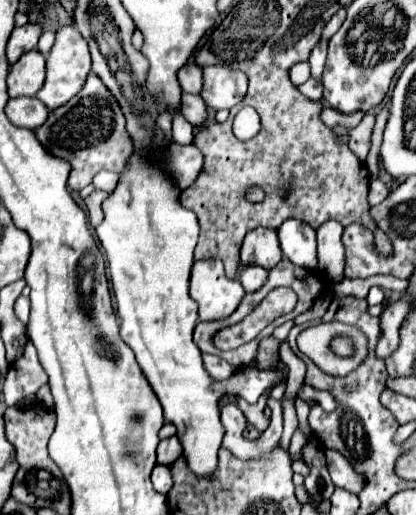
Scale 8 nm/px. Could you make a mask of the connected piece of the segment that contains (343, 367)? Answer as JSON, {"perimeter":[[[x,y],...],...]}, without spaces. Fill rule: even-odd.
{"perimeter":[[[337,321],[316,324],[302,330],[296,338],[298,348],[306,354],[322,372],[330,376],[346,376],[355,370],[367,355],[367,339],[365,335],[353,325]],[[333,337],[349,337],[355,347],[355,353],[350,357],[340,358],[331,349]]]}

